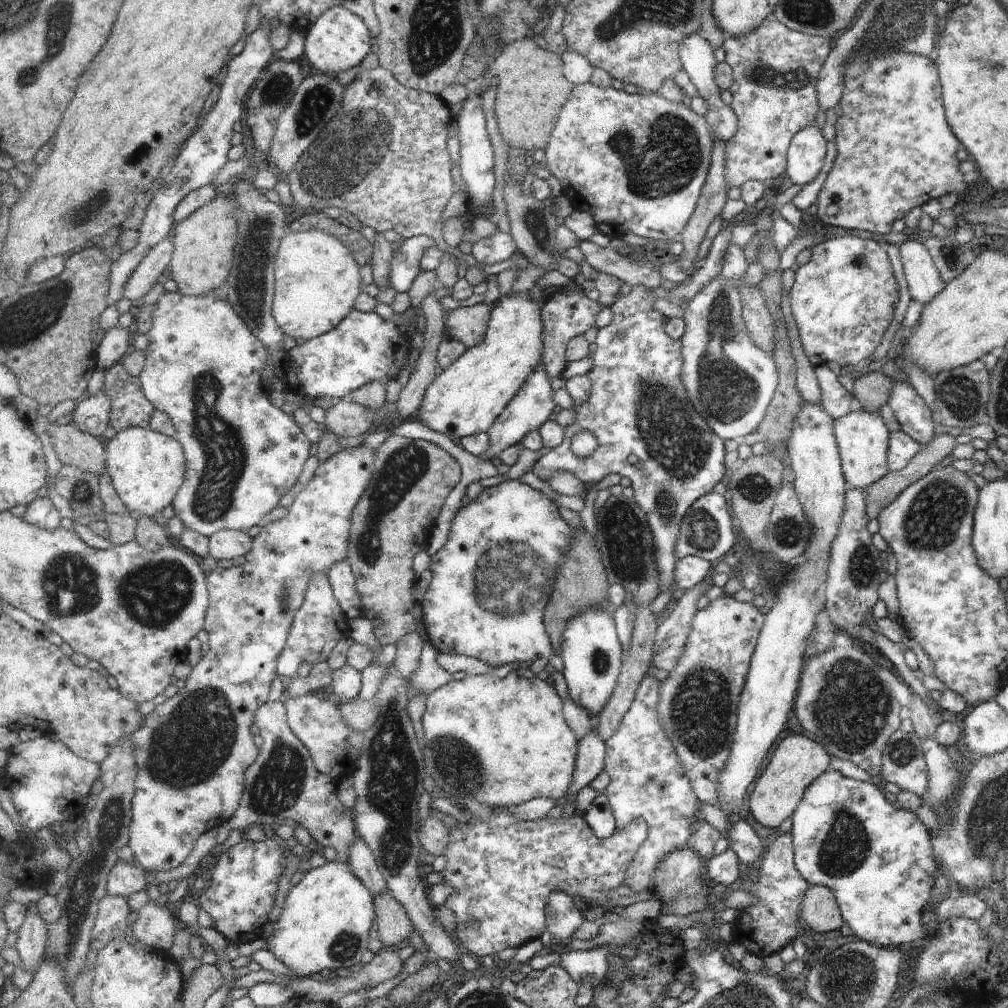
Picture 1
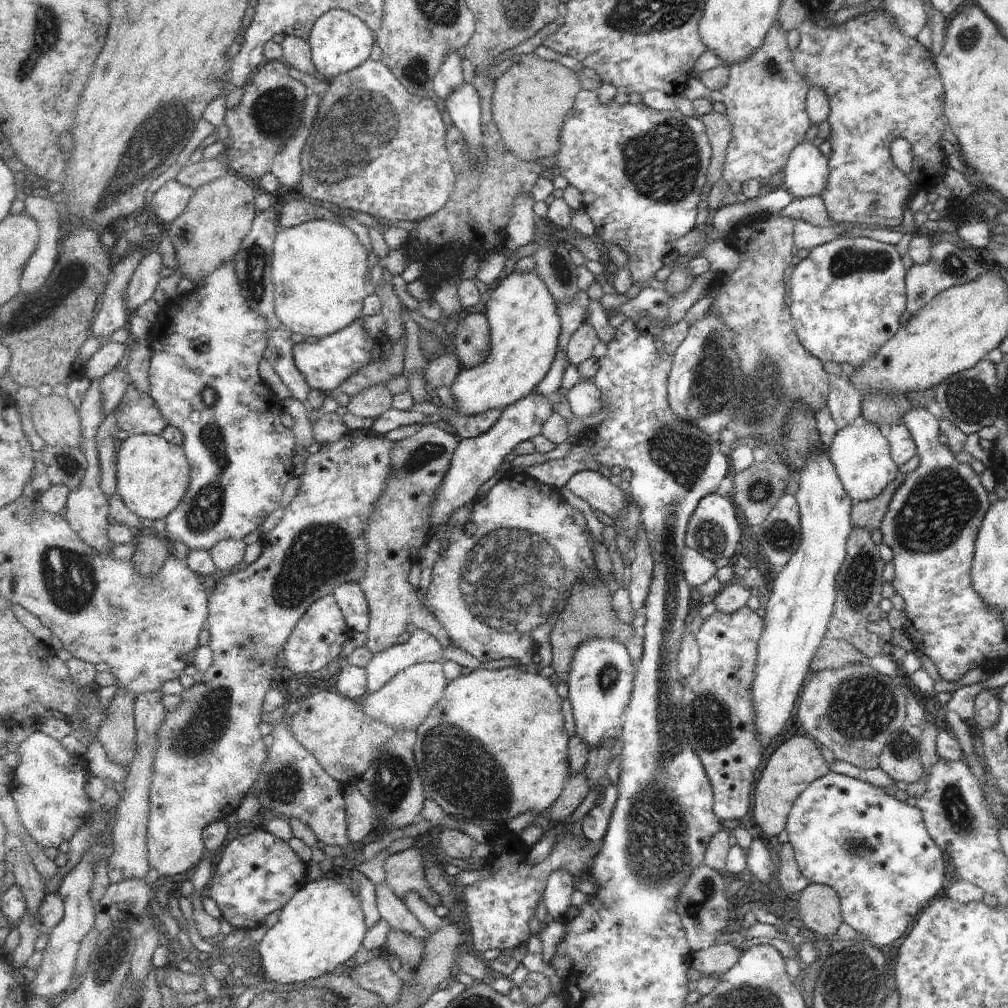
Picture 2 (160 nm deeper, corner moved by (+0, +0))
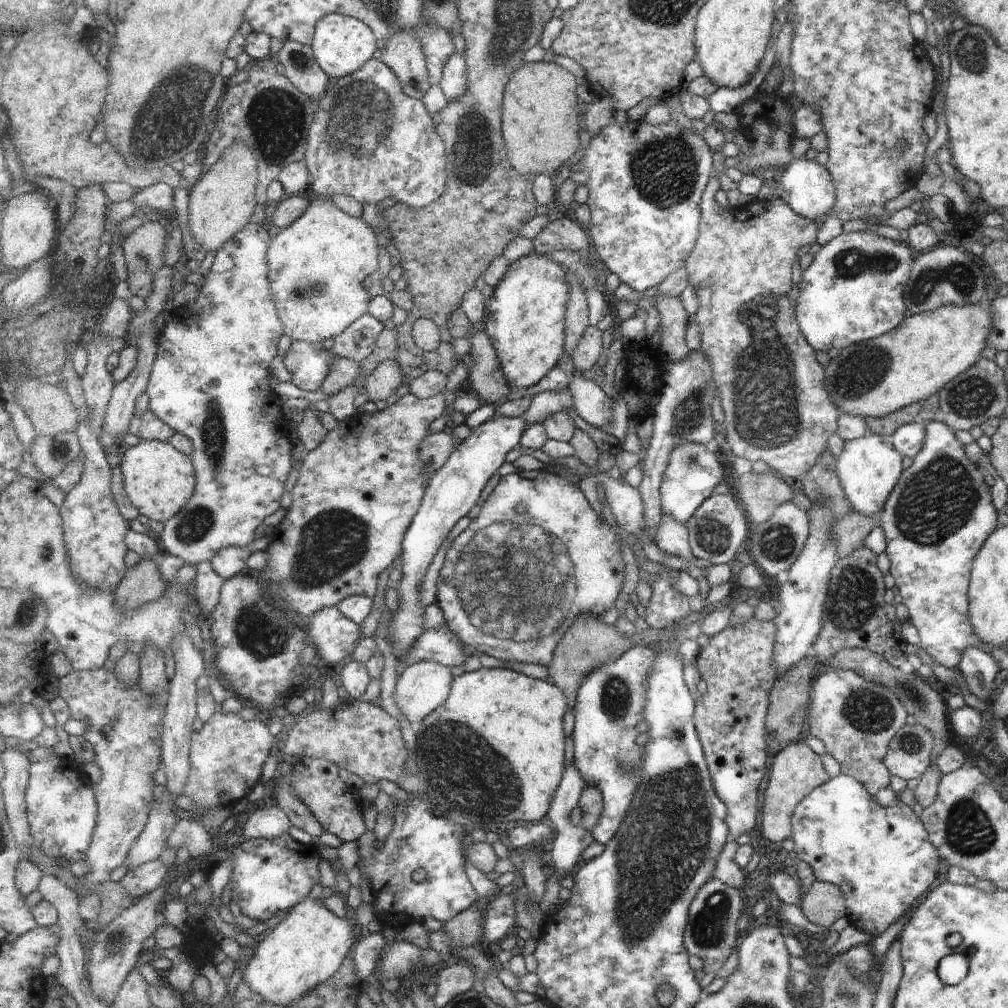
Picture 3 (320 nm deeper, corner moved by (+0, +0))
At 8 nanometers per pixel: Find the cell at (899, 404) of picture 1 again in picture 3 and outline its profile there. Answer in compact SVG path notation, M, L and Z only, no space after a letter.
M939 420L924 422L923 426L925 438L921 450L919 450L912 458L911 465L901 471L901 476L899 476L898 481L895 483L891 494L889 494L887 500L885 500L883 508L878 516L878 525L883 531L886 542L884 553L890 562L889 573L893 576L894 585L897 586L897 592L901 597L901 603L907 608L907 614L909 614L907 621L915 626L919 636L917 647L922 648L923 652L931 656L935 663L941 666L941 668L945 667L952 669L956 668L958 665L960 652L963 648L979 648L979 646L981 646L980 639L973 632L969 622L967 598L968 582L972 560L975 558L977 552L979 552L981 545L985 542L989 533L997 526L997 517L996 510L993 508L990 501L989 487L983 482L984 472L979 470L979 468L977 468L977 466L975 466L967 457L965 446L955 439L955 435L953 434L954 431Z

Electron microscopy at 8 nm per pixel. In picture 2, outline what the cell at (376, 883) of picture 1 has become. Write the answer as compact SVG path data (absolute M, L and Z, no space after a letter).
M383 883L375 890L375 896L380 916L390 924L391 928L425 939L426 944L432 934L418 921L408 906L393 895L391 888L387 888Z

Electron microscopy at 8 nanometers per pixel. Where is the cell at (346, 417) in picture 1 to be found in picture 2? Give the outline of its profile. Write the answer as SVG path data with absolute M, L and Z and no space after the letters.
M385 383L366 388L349 400L346 410L363 418L379 418L393 406L393 394Z

